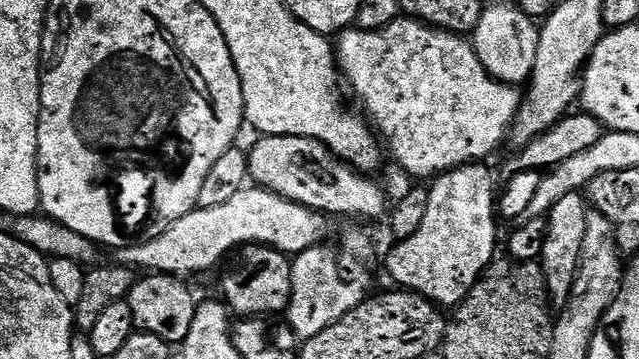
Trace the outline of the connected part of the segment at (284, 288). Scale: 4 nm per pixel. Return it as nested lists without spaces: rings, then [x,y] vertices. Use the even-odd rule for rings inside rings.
[[[251,244],[241,251],[242,259],[222,278],[222,294],[227,307],[235,315],[243,314],[243,319],[254,320],[257,314],[278,314],[287,309],[292,296],[292,262],[281,250],[274,250],[270,246]]]

